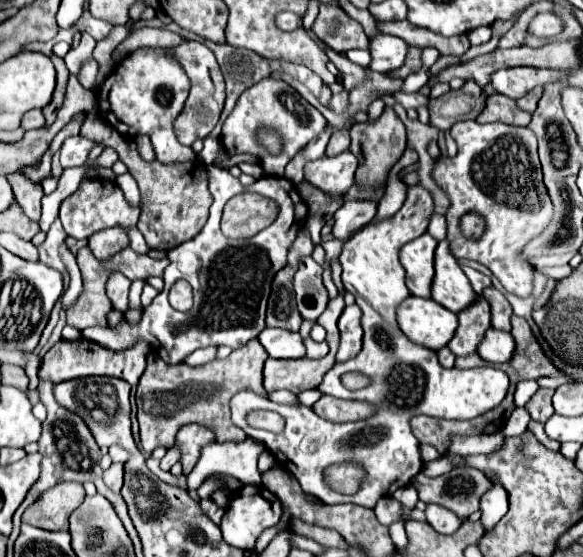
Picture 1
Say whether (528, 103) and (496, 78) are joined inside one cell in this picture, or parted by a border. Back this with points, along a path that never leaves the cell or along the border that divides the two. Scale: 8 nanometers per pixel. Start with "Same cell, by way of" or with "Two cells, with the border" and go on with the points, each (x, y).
Two cells, with the border (517, 100), (521, 97), (524, 97), (529, 91), (531, 91), (531, 89), (534, 89), (538, 86), (544, 86)

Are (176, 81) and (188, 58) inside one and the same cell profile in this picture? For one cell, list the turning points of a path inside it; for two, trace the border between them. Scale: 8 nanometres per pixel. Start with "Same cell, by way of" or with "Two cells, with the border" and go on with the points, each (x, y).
Two cells, with the border (166, 50), (184, 69), (191, 84), (184, 109), (174, 122), (177, 139), (186, 148), (191, 148)

